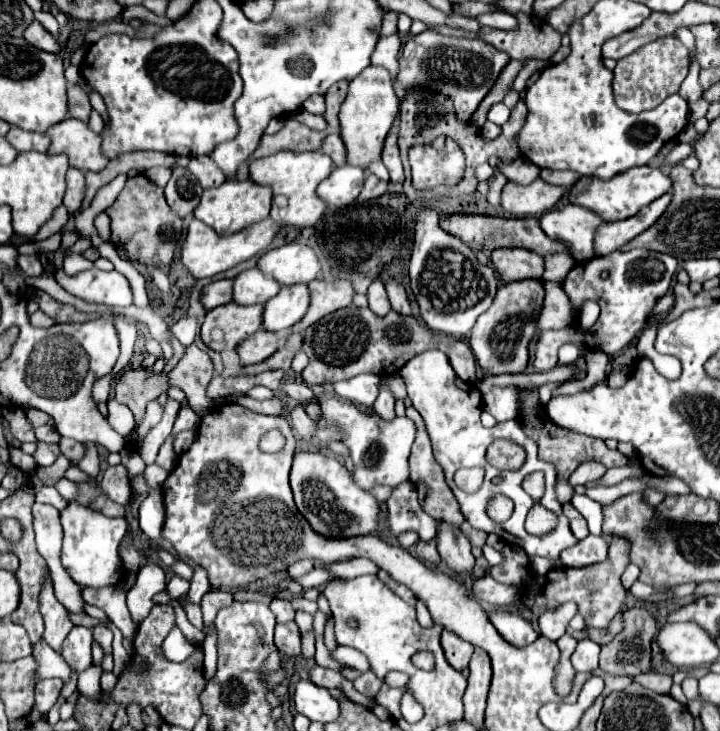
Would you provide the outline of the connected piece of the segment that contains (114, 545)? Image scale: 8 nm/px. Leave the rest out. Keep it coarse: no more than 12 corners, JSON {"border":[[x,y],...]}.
{"border":[[70,502],[62,566],[80,586],[122,578],[126,518]]}

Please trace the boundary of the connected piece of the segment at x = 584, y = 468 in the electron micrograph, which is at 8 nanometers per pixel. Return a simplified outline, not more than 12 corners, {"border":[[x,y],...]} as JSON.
{"border":[[584,462],[568,478],[570,486],[586,484],[606,472],[602,464]]}

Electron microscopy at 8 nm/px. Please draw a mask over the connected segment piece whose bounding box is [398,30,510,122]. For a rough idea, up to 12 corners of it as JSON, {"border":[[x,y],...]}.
{"border":[[424,30],[404,44],[398,82],[452,98],[468,122],[508,54]]}

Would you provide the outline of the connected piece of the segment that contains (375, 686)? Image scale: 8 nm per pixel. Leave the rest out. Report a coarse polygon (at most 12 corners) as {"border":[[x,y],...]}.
{"border":[[372,670],[354,680],[356,690],[376,696],[382,680]]}

